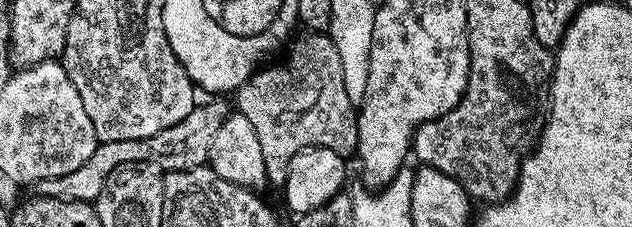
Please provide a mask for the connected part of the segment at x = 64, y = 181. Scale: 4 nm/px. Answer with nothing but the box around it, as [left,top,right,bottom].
[35,97,230,203]

